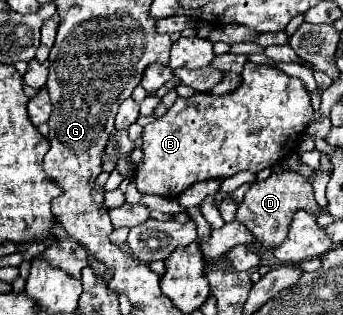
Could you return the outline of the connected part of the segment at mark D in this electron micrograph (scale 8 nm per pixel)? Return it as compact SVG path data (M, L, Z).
M279 172L279 174L271 174L263 182L251 184L251 188L245 194L245 200L237 208L237 220L251 230L259 248L271 250L287 238L291 218L297 210L307 210L311 214L321 212L319 204L313 198L313 188L303 176L299 176L295 172Z

